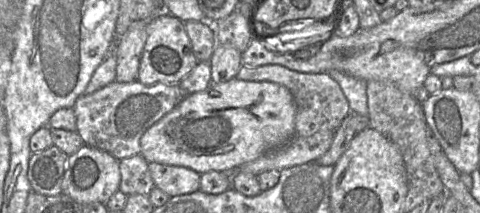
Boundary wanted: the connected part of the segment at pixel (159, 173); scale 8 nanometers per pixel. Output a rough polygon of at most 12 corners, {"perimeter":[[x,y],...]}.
{"perimeter":[[155,162],[156,188],[169,197],[200,190],[201,174]]}

